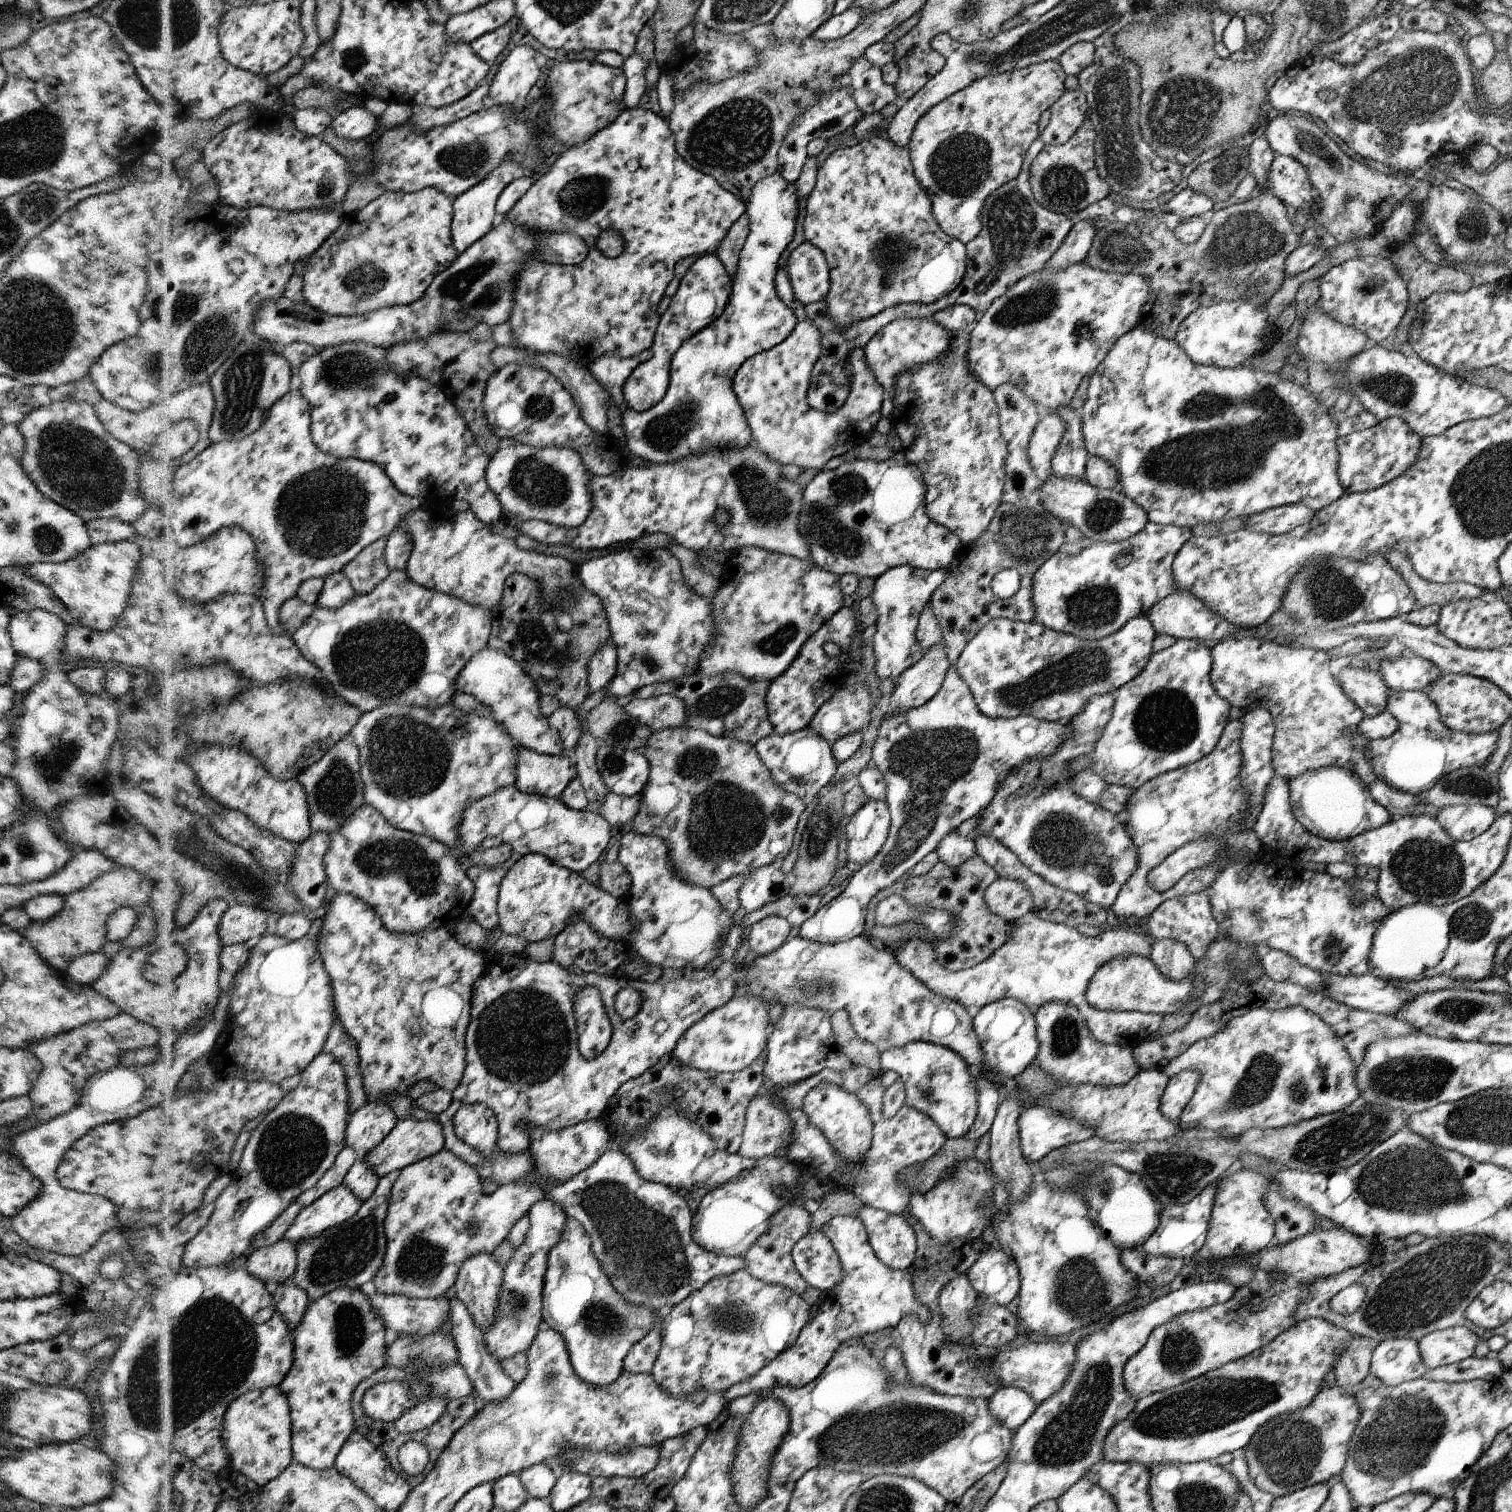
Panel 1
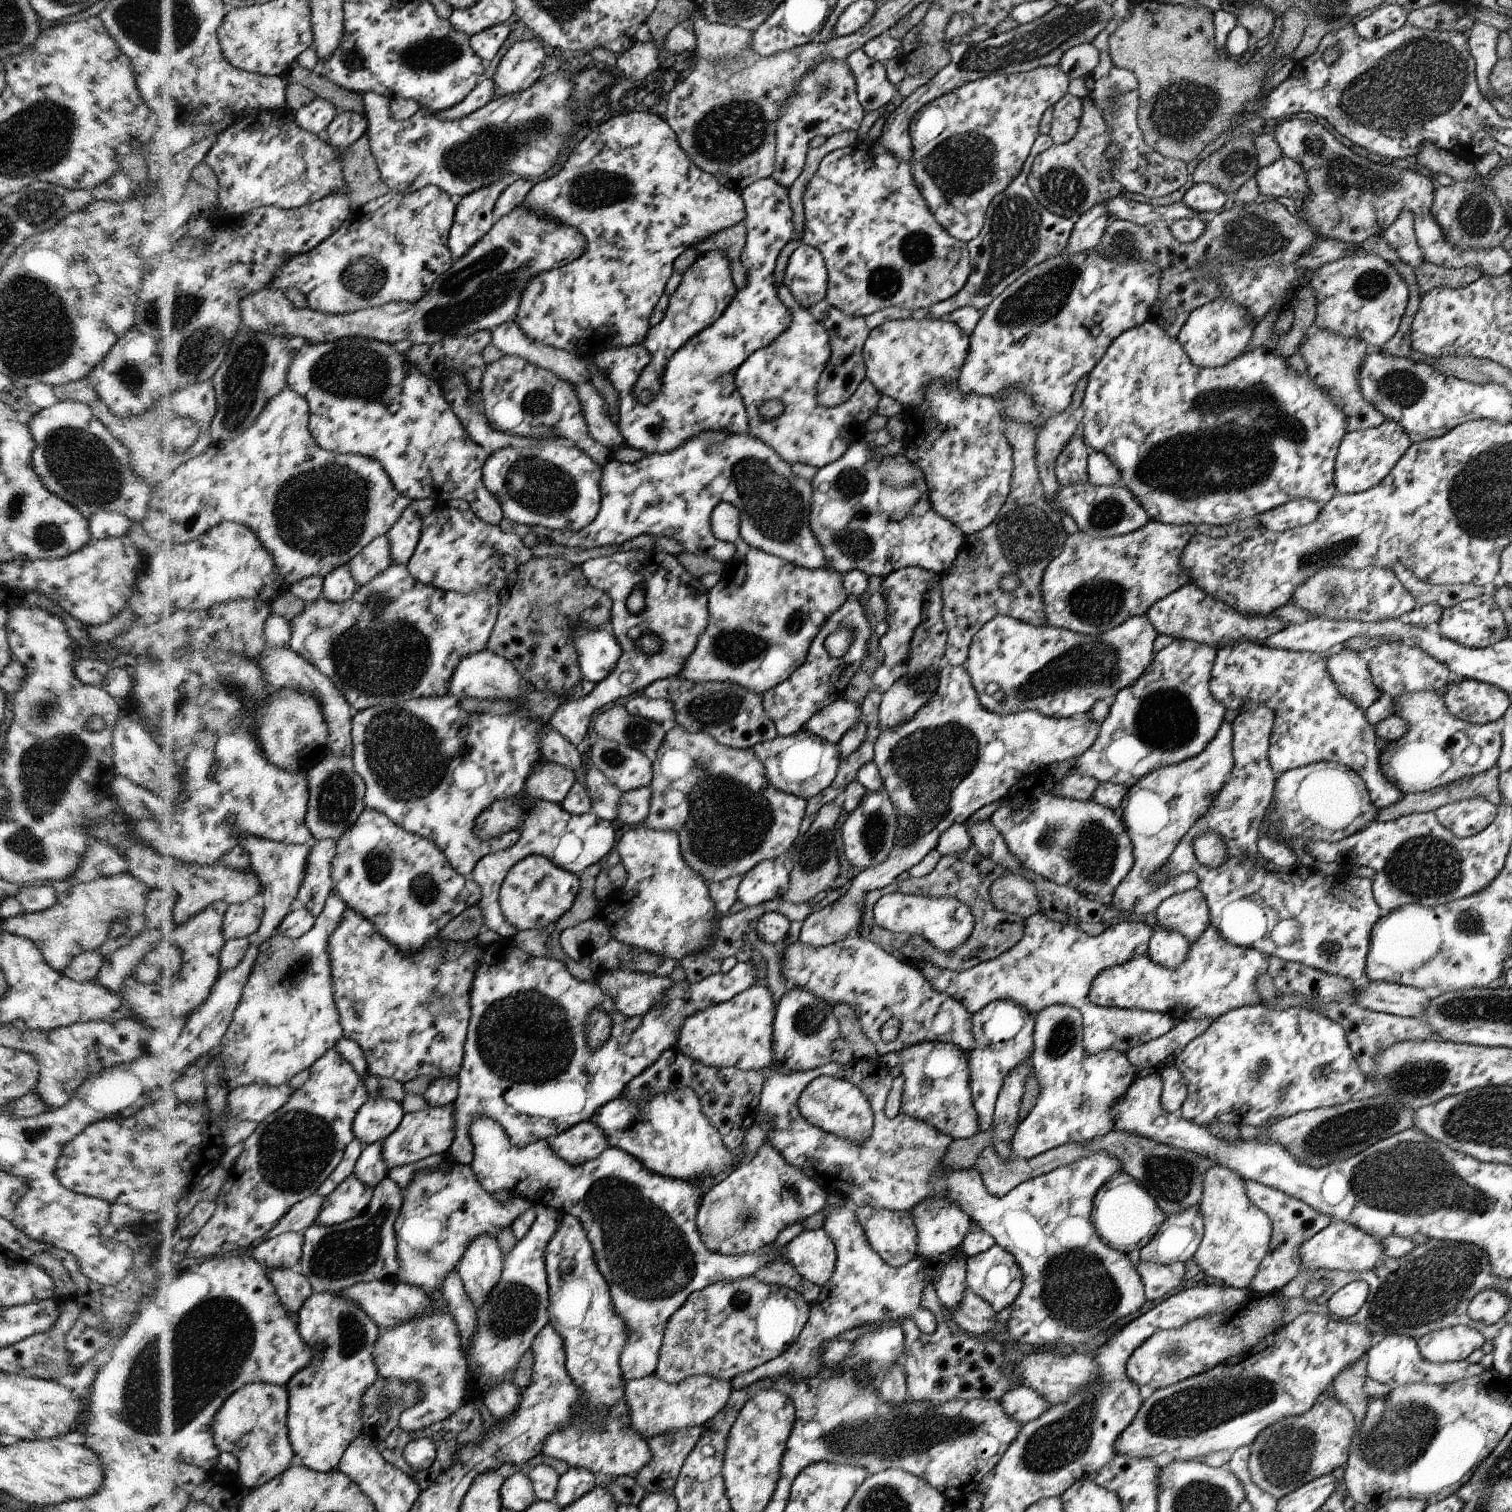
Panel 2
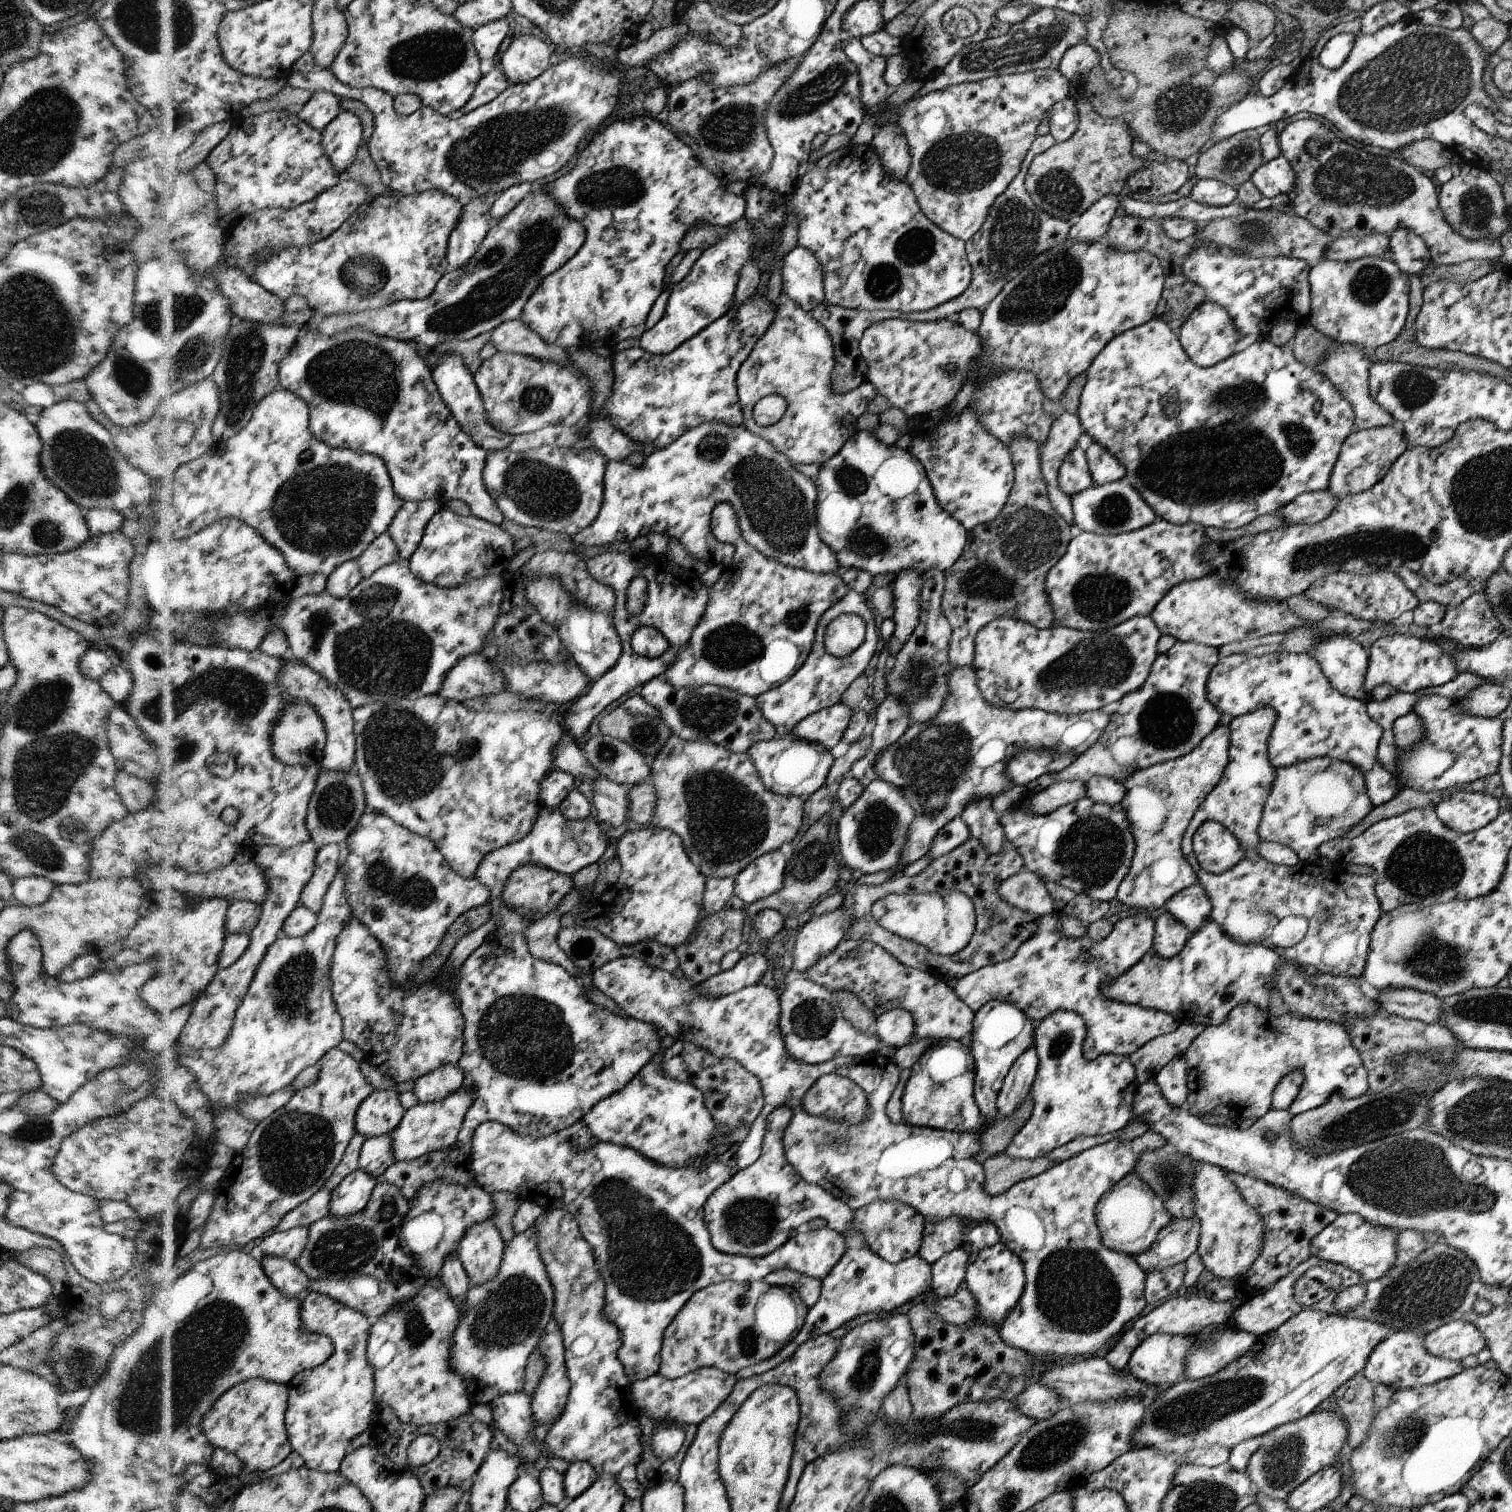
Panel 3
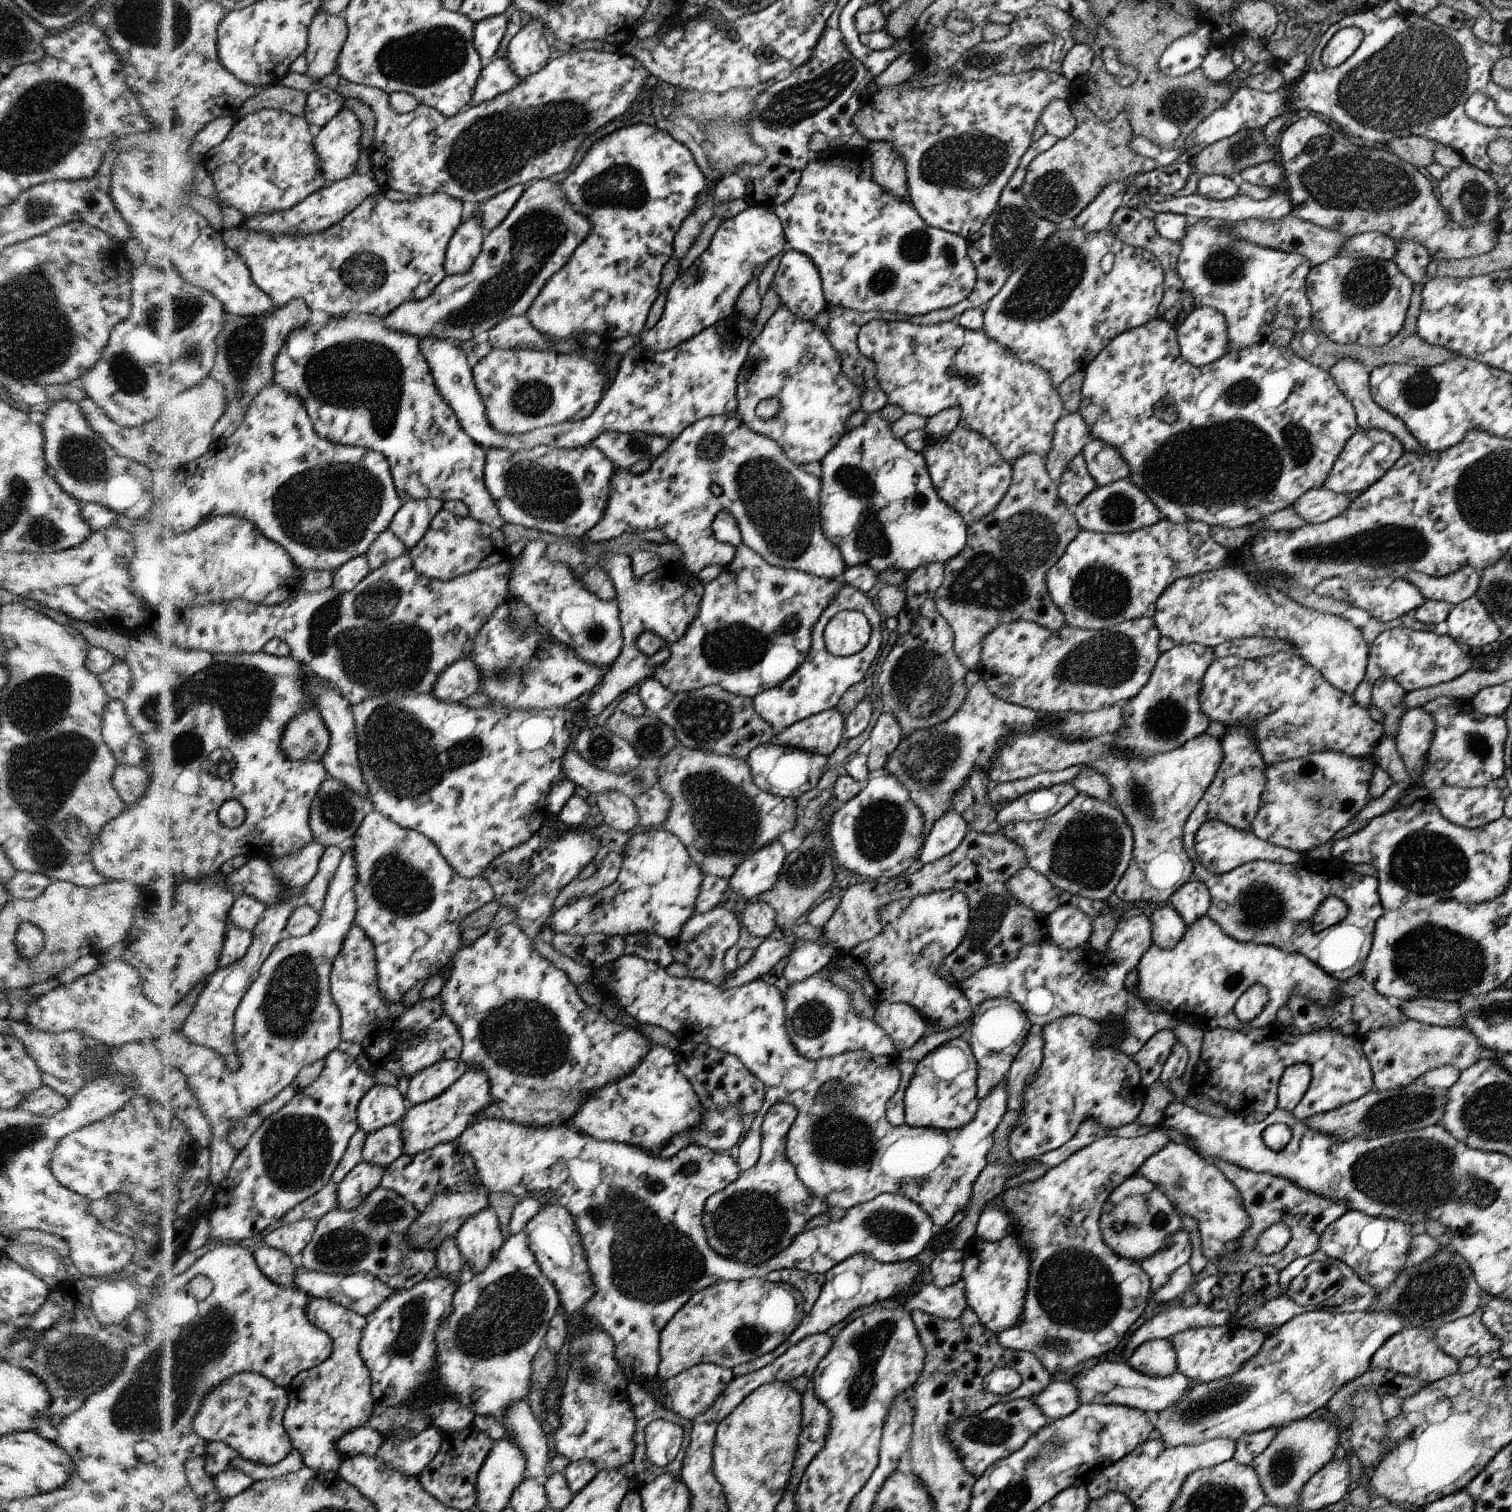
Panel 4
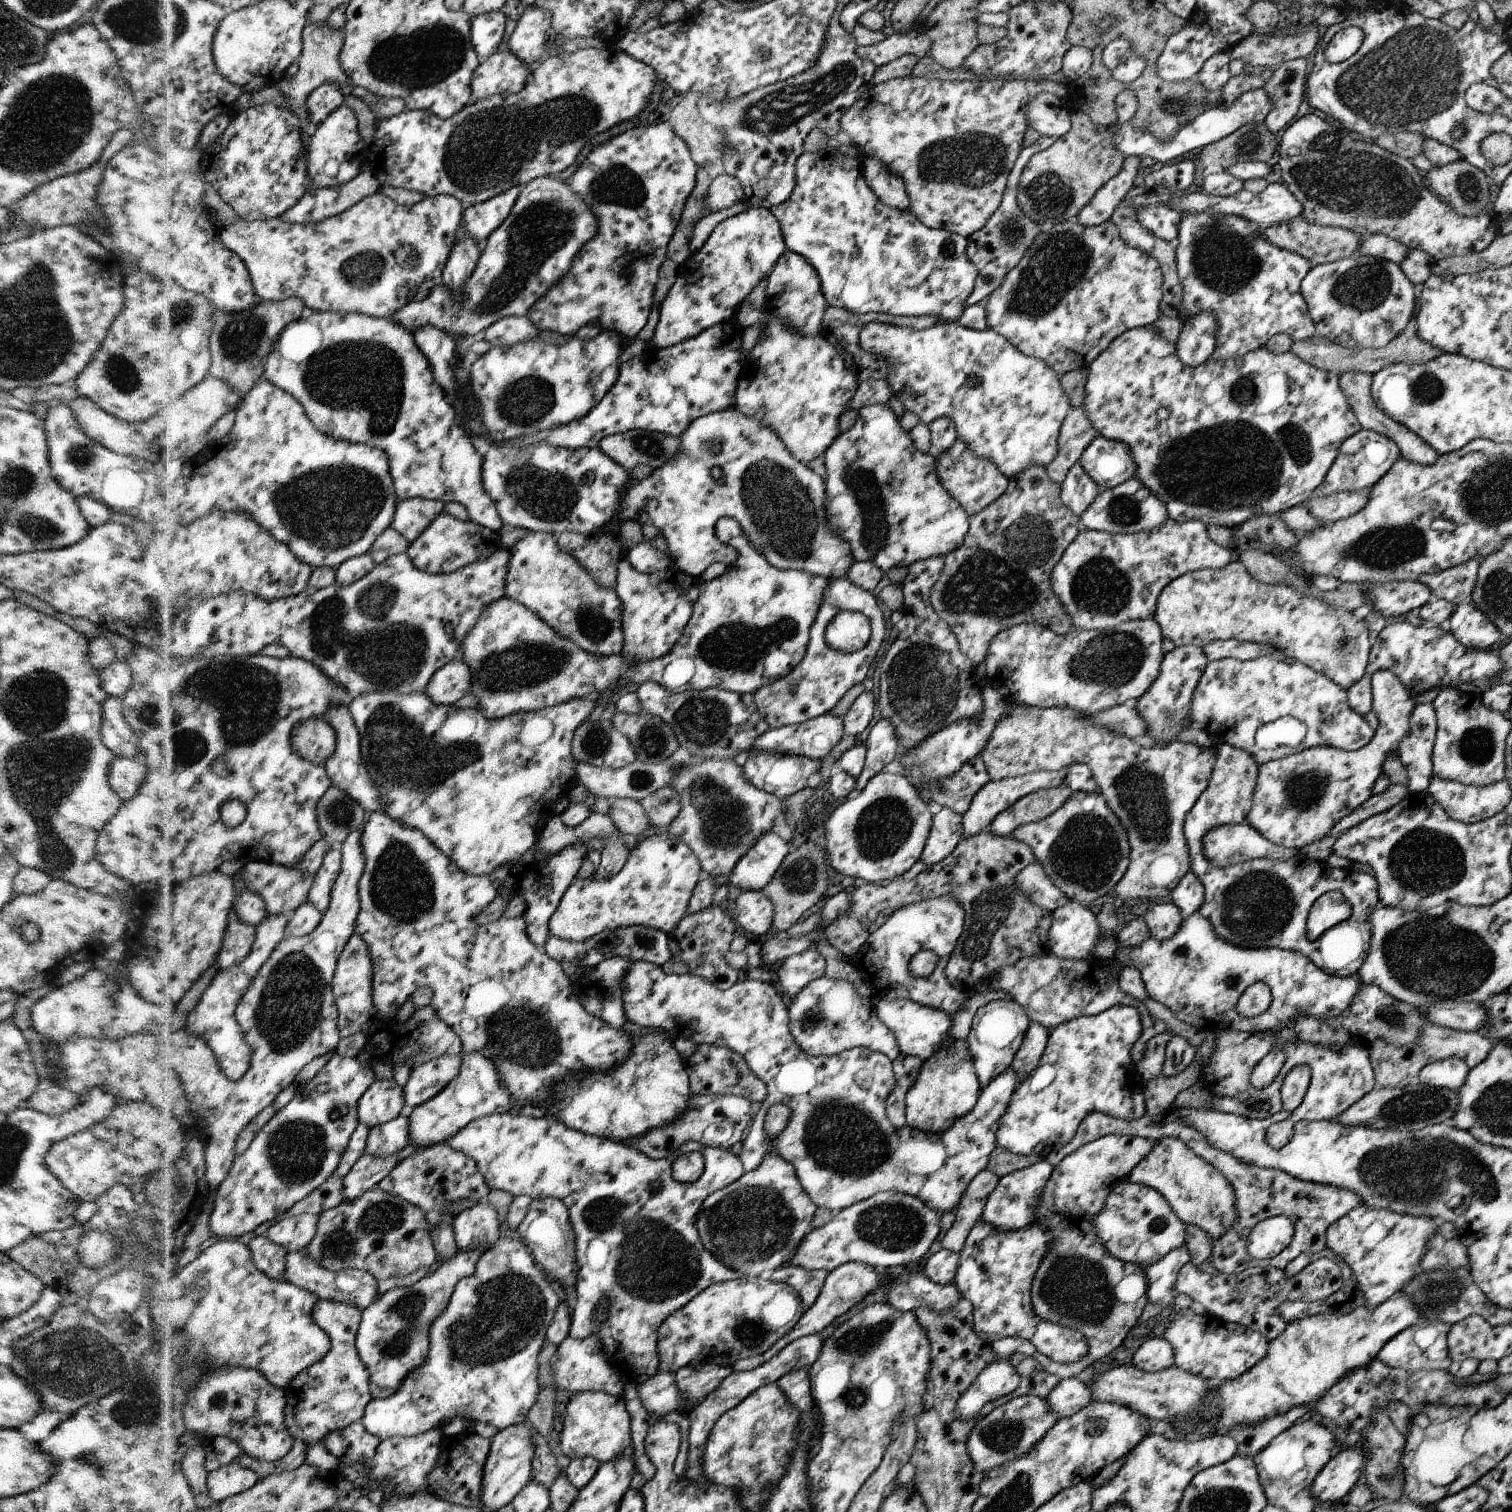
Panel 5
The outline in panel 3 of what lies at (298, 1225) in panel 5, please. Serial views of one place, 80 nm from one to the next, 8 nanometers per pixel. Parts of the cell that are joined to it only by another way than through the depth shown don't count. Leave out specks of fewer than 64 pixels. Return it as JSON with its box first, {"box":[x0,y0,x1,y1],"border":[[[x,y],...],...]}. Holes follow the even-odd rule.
{"box":[260,1227,311,1264],"border":[[[296,1227],[274,1233],[260,1244],[264,1257],[274,1255],[298,1264],[310,1242],[311,1227]]]}

